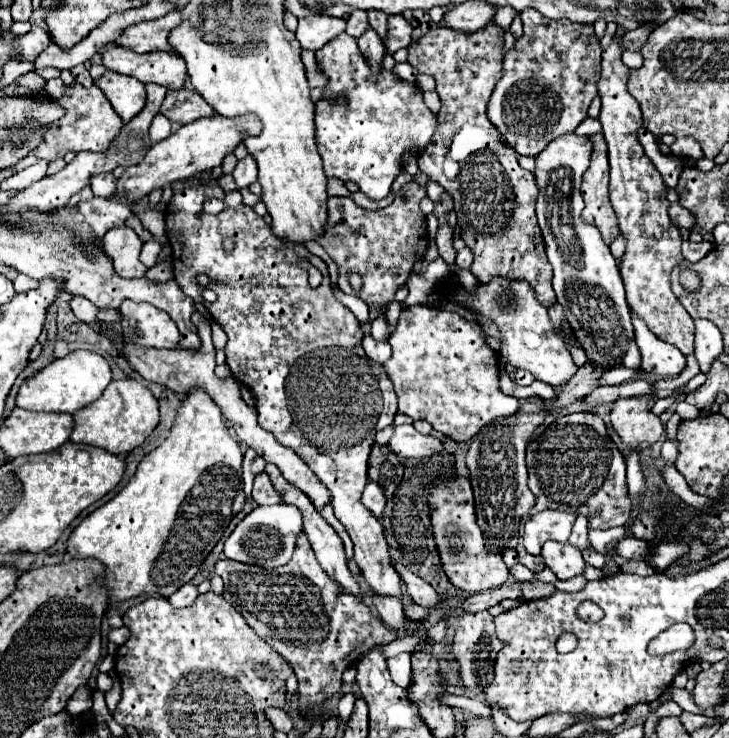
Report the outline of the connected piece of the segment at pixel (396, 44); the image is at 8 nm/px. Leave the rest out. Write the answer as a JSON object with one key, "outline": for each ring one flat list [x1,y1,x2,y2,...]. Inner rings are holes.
{"outline":[[391,15,387,19,387,37,383,41,387,53,395,53,401,47,409,47,411,43,411,25,403,19,403,15]]}

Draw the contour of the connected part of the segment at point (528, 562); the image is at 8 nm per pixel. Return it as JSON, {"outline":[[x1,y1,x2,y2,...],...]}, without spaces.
{"outline":[[517,547,517,553,519,553,519,563,523,563,527,569,531,571,541,571,545,565,543,565,543,559,541,557,535,557,535,555,529,555,525,551,525,547]]}

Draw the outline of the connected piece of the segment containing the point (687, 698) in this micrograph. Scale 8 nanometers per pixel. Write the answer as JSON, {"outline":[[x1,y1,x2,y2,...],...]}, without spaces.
{"outline":[[673,687,671,693,673,693,673,701,677,701,677,705,679,705,683,711,697,713,697,707,695,707,693,697,691,697,689,691,685,691,685,689,675,689,675,687]]}

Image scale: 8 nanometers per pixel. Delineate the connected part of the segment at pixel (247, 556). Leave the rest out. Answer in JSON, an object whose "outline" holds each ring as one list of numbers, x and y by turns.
{"outline":[[287,503,263,505,263,507,259,505,243,521,239,521,235,531,225,541,225,557,239,563,257,565,263,569,277,569,289,563,295,551,297,535,301,533,303,533,303,515,297,507]]}

